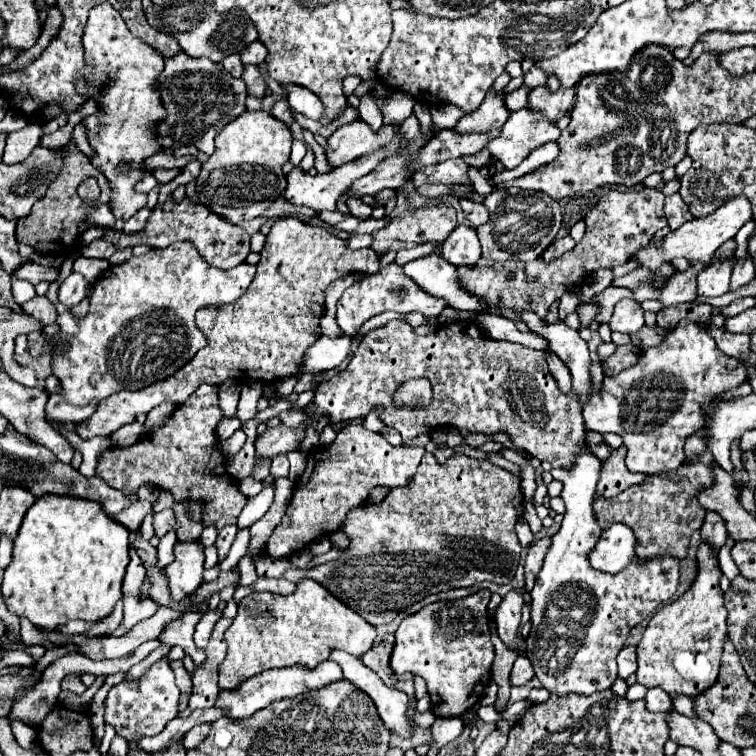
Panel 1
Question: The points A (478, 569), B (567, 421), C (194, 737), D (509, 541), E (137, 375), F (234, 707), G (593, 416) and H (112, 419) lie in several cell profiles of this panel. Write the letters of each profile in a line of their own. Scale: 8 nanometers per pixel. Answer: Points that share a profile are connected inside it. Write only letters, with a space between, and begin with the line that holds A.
A D
B
C
E
F
G
H

